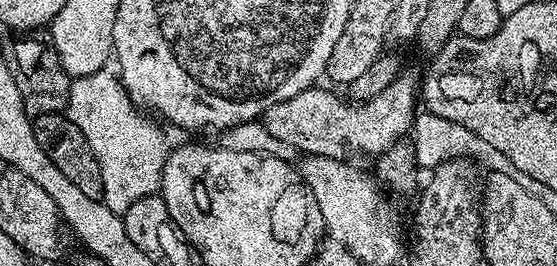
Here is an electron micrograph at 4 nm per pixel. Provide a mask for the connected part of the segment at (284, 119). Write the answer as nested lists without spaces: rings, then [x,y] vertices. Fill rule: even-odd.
[[[406,66],[391,83],[371,99],[352,103],[333,92],[314,85],[287,101],[277,102],[265,110],[261,122],[276,140],[283,141],[291,149],[301,150],[306,156],[321,156],[345,161],[355,155],[378,157],[382,152],[398,144],[412,130],[419,105],[420,68]]]

